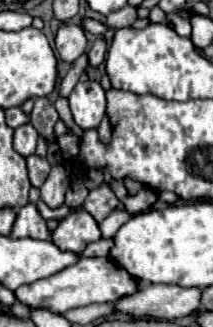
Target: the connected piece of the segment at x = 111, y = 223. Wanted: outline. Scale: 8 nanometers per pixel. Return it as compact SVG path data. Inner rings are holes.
M115 209L101 223L99 228L102 238L113 238L122 224L126 223L130 218L135 217L138 213L129 213L126 210Z

